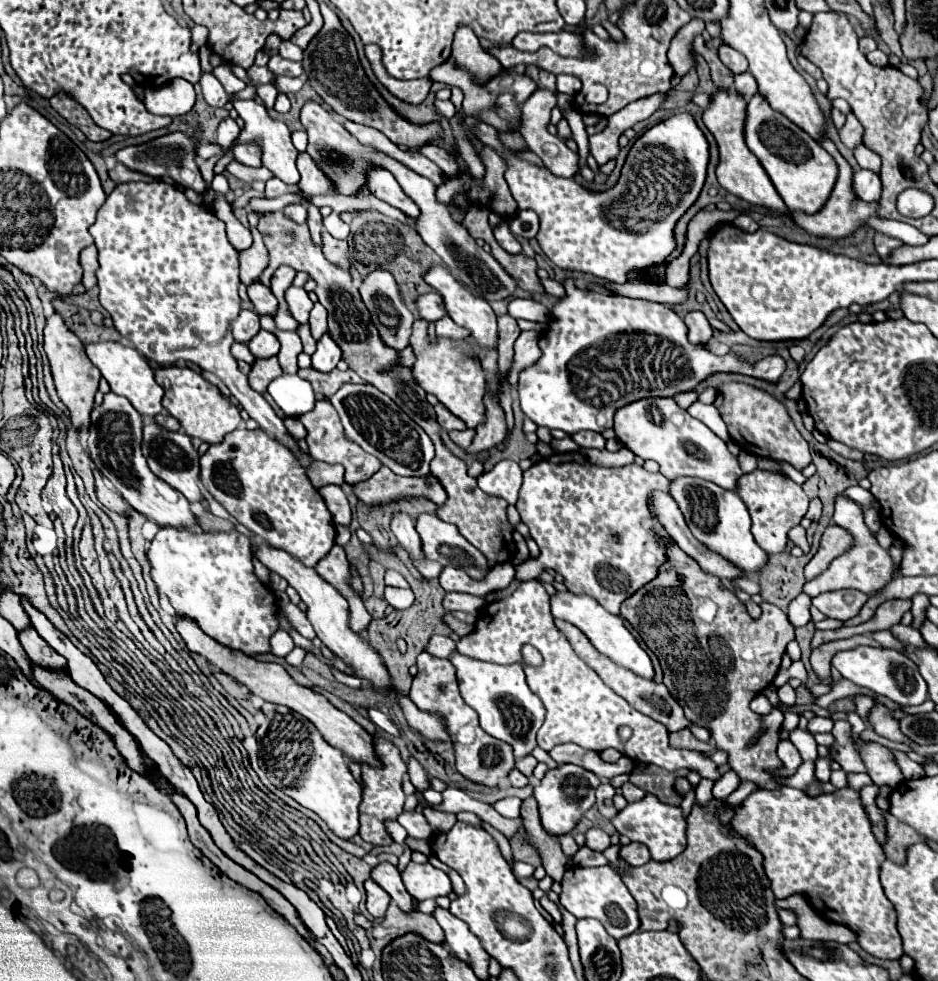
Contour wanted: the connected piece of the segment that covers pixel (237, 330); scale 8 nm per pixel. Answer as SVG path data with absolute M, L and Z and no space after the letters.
M243 309L239 313L239 317L231 323L233 327L233 337L237 343L249 343L261 329L259 325L259 315L255 311L249 311L249 309Z

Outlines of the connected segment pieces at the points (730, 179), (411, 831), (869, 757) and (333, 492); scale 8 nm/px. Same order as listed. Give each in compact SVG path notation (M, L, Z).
M717 89L711 95L709 107L703 111L703 123L713 133L717 147L719 147L719 163L717 163L717 179L723 189L729 193L745 199L751 205L763 205L773 207L773 211L787 211L785 203L779 199L771 179L765 175L765 169L761 163L757 163L757 157L745 147L743 139L743 123L745 123L745 103L747 99L737 93L735 89Z
M404 810L397 820L406 829L409 837L426 840L433 835L432 829L424 815L416 810Z
M863 743L859 747L861 759L869 769L869 777L875 785L891 785L897 787L903 781L903 773L899 771L897 763L893 761L891 749L879 743Z
M339 485L321 487L319 493L325 499L335 523L337 525L351 525L351 507L349 507L349 501L347 501L345 493L341 491L341 487Z

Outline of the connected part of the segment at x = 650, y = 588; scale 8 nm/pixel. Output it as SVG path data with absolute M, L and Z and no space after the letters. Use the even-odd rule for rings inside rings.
M673 545L657 579L623 603L621 617L631 623L645 645L657 655L663 669L663 683L677 703L681 703L687 719L707 727L717 749L727 751L731 769L737 771L741 779L757 783L761 789L773 789L779 785L769 769L783 767L775 749L784 715L773 708L769 715L761 717L749 709L749 703L777 675L781 653L787 643L795 639L795 631L785 611L767 602L762 602L761 608L761 617L757 621L751 619L745 605L719 577L701 571L695 559ZM709 601L715 605L715 615L705 621L703 605ZM761 727L767 727L767 733L749 747L749 741Z

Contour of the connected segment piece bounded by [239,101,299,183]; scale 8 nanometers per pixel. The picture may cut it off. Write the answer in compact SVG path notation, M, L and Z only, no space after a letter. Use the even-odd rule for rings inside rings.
M247 101L247 125L239 135L239 143L259 141L263 149L263 165L281 181L297 183L299 171L295 159L299 151L291 143L291 131L283 121L271 119L267 109L255 101Z

